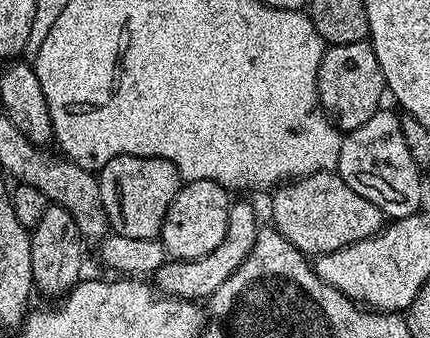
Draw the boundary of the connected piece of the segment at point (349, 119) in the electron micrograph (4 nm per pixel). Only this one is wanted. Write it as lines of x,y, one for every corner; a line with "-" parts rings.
370,42
328,46
317,69
317,93
320,107
340,132
346,133
365,125
365,121
380,110
382,103
379,102
383,95
385,99
381,65
377,65
377,53
371,48

